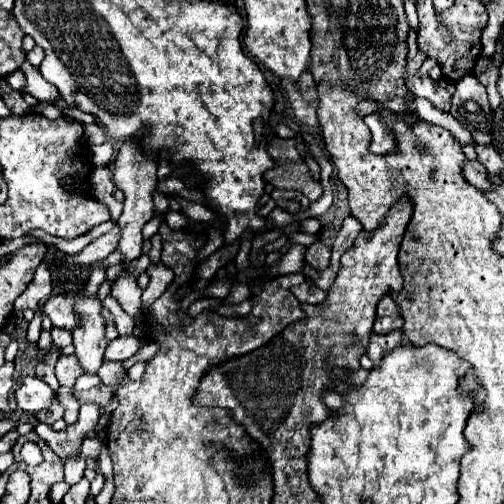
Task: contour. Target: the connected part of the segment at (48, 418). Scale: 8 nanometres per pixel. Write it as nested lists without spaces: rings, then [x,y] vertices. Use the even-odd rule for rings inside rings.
[[[55,396],[55,398],[53,398],[53,404],[51,404],[45,412],[37,412],[37,416],[31,418],[31,424],[33,424],[33,426],[37,426],[39,422],[53,424],[53,422],[59,420],[59,418],[63,418],[63,406],[59,404],[59,400],[57,400],[57,396]]]

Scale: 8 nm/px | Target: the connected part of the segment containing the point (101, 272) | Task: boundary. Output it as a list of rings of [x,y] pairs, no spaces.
[[[99,267],[98,269],[92,270],[90,272],[87,286],[85,286],[85,292],[87,294],[95,294],[106,278],[106,268]]]

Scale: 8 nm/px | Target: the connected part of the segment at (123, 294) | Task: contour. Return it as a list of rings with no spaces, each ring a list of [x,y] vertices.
[[[121,274],[115,284],[111,286],[111,294],[117,298],[117,302],[121,304],[121,308],[129,314],[129,316],[137,316],[141,312],[141,288],[137,286],[135,276],[129,274]]]

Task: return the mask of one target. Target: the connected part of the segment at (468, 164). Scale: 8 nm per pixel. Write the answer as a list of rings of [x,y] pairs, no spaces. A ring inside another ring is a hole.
[[[465,160],[465,164],[463,164],[463,176],[475,188],[479,188],[483,192],[491,192],[491,182],[489,182],[487,170],[481,166],[481,162],[477,162],[477,160]]]

